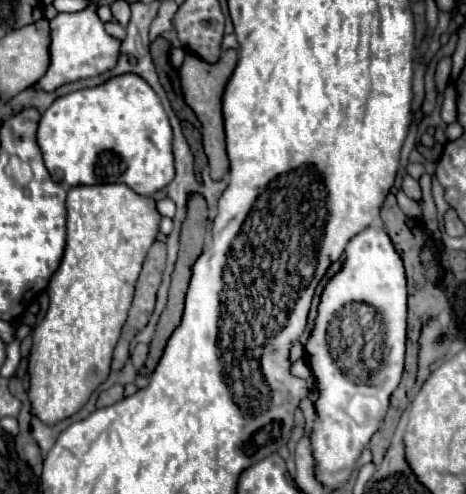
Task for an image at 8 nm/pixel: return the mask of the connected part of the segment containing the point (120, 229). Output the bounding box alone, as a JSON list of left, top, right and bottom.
[29,183,161,425]

